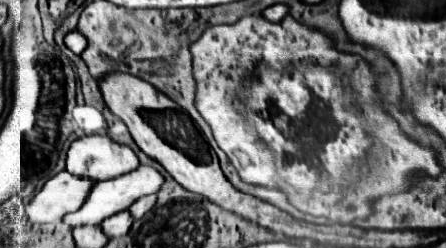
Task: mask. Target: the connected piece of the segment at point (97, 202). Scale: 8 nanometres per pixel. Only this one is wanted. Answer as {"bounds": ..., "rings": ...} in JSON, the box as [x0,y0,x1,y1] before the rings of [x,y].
{"bounds":[63,166,165,228],"rings":[[[139,166],[139,168],[133,170],[133,172],[121,174],[121,176],[111,178],[111,180],[97,182],[97,184],[93,186],[93,192],[91,192],[89,198],[85,200],[85,204],[83,204],[77,212],[67,214],[67,216],[63,218],[63,222],[67,222],[71,228],[73,228],[73,226],[81,226],[81,224],[101,224],[105,218],[113,216],[115,212],[127,210],[137,198],[159,192],[159,188],[163,186],[163,182],[165,182],[165,178],[163,178],[155,168],[151,168],[151,166]]]}

